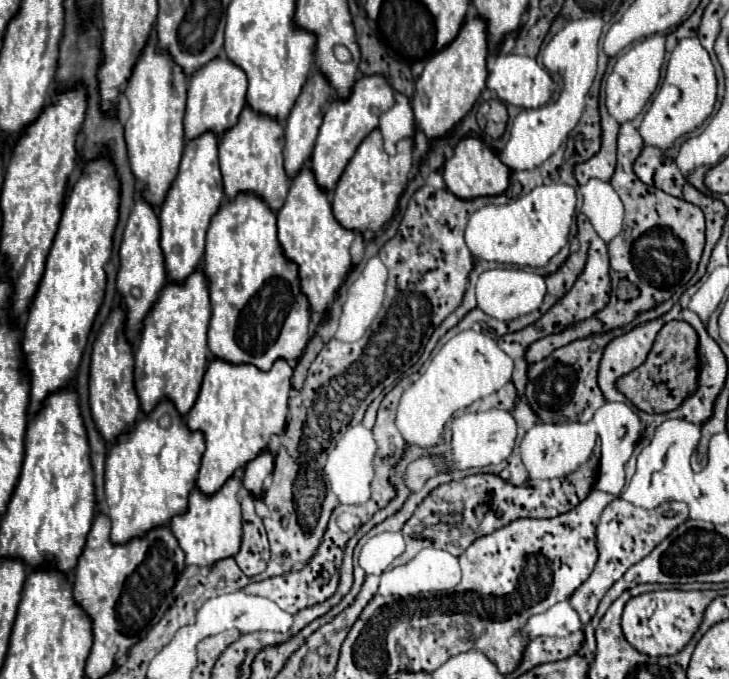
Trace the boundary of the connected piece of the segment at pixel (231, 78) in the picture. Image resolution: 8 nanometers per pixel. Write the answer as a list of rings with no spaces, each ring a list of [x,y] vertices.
[[[213,58],[197,72],[189,76],[189,94],[187,94],[187,112],[185,112],[185,138],[191,140],[207,130],[213,130],[221,136],[231,124],[235,124],[235,116],[239,116],[239,108],[245,104],[247,92],[247,76],[245,72],[233,64],[229,58]]]

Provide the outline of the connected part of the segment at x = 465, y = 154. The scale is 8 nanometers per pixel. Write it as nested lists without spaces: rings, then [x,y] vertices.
[[[465,136],[459,140],[459,144],[453,148],[453,156],[443,162],[441,172],[447,190],[455,192],[455,196],[463,196],[465,200],[475,196],[495,196],[499,192],[505,192],[511,174],[511,170],[499,160],[499,156],[481,138],[473,136]]]

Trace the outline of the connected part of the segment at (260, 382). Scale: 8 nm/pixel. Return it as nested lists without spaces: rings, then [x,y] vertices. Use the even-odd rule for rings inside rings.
[[[277,358],[269,372],[261,372],[253,364],[209,360],[199,396],[185,418],[189,428],[199,428],[205,434],[205,452],[197,472],[197,486],[203,494],[215,494],[237,468],[265,450],[271,434],[283,434],[291,376],[293,370],[283,358]]]

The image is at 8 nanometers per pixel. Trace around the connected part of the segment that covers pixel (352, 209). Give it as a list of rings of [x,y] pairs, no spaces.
[[[373,130],[369,136],[363,138],[363,142],[357,146],[353,158],[345,166],[331,194],[333,214],[341,226],[363,232],[363,230],[379,230],[391,220],[397,208],[399,196],[409,180],[411,146],[413,146],[413,140],[405,138],[395,144],[397,148],[395,156],[389,156],[383,148],[383,136],[379,130]]]

